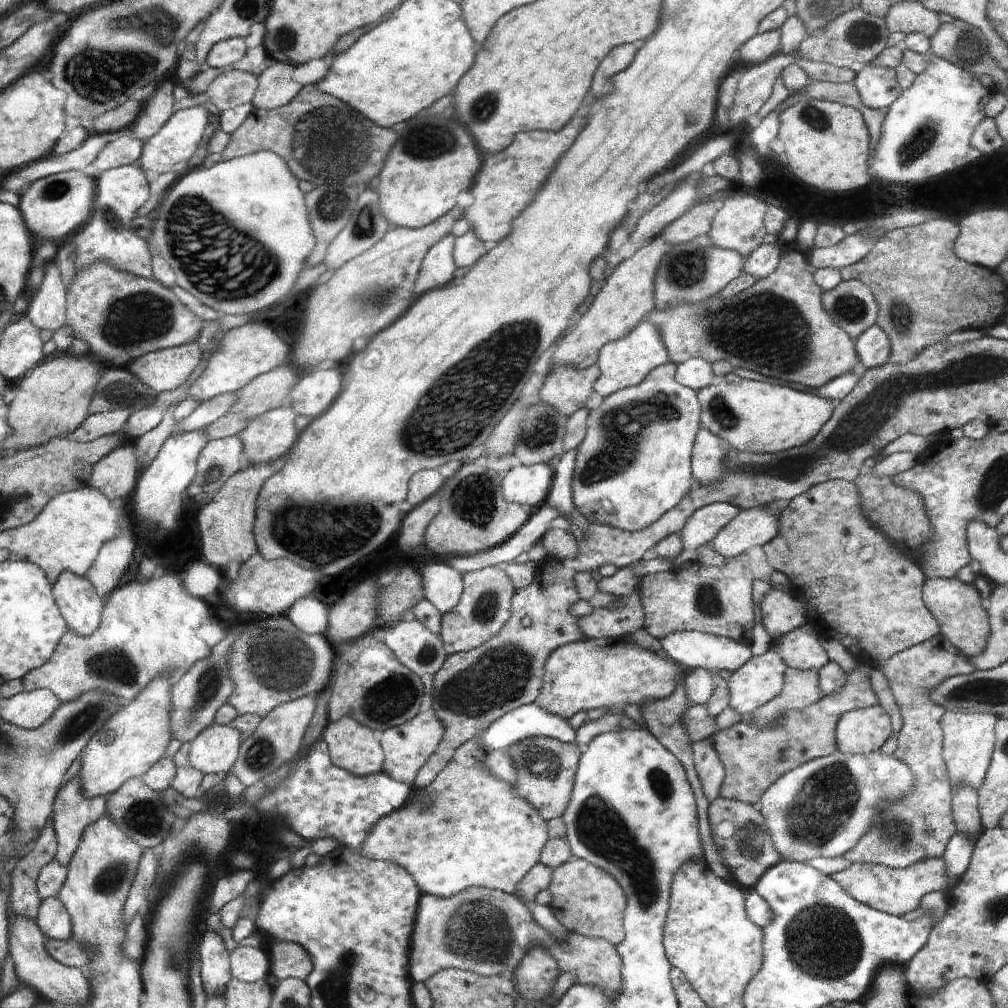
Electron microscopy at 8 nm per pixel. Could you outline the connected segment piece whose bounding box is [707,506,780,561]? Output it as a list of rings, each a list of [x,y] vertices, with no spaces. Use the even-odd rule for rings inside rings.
[[[758,506],[750,509],[742,509],[741,512],[726,524],[717,534],[708,542],[708,548],[722,555],[726,561],[740,557],[746,553],[746,550],[754,546],[764,546],[778,533],[778,524],[780,516],[776,517],[770,506]]]

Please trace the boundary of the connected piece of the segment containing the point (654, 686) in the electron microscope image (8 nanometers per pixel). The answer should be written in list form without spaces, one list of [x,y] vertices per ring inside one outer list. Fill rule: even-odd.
[[[586,637],[559,647],[549,656],[549,659],[545,661],[541,695],[534,702],[546,713],[566,721],[573,718],[578,712],[588,713],[591,710],[600,710],[600,708],[605,708],[606,713],[617,711],[625,714],[626,706],[636,704],[640,708],[643,703],[666,699],[674,695],[681,683],[683,681],[685,683],[688,674],[688,668],[669,657],[661,657],[649,649],[644,649],[641,645],[635,644],[630,637],[621,639]]]

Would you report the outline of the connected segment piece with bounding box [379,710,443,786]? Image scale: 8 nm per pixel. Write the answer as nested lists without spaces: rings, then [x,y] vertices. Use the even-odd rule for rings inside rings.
[[[430,710],[419,714],[409,723],[386,730],[379,736],[382,738],[382,744],[386,744],[386,771],[384,772],[393,780],[412,786],[413,781],[417,779],[418,770],[437,751],[440,740],[443,738],[443,725]]]

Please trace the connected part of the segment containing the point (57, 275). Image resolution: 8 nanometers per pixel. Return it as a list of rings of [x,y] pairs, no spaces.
[[[55,259],[47,264],[45,281],[31,299],[31,308],[26,316],[41,330],[57,331],[68,323],[69,290]]]

